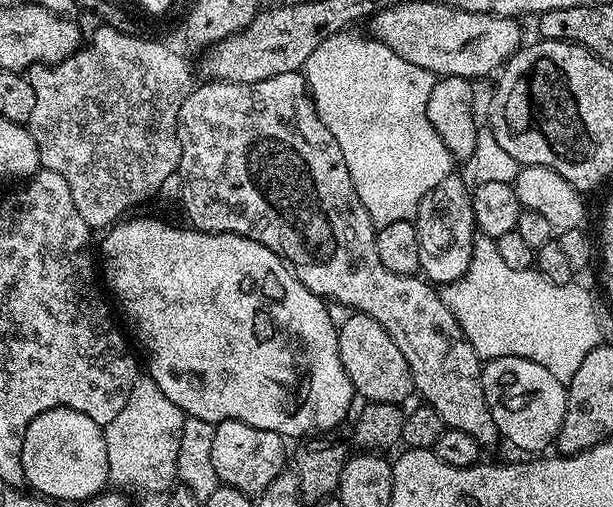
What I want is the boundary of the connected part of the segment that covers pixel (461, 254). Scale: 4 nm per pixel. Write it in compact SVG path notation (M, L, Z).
M458 173L447 175L423 195L413 219L418 231L419 261L423 276L433 284L452 283L464 275L473 255L476 226L470 187Z

